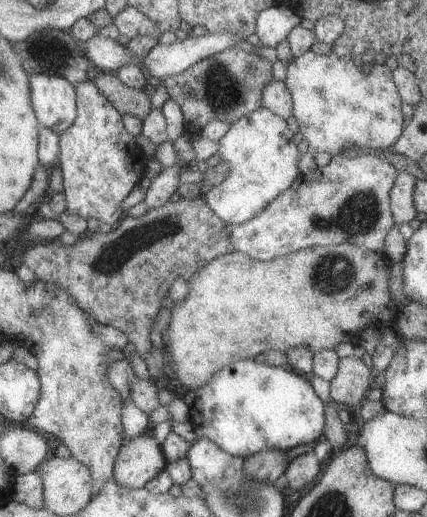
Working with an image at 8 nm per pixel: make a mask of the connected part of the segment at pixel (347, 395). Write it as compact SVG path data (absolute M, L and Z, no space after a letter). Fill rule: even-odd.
M339 357L336 375L329 382L331 399L347 409L362 403L363 396L372 386L370 370L361 359Z

